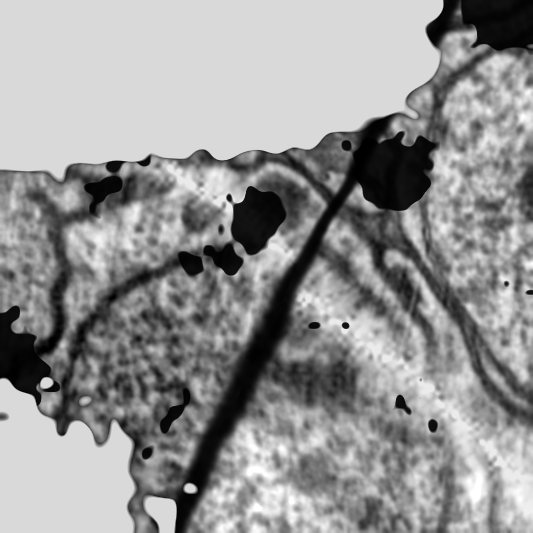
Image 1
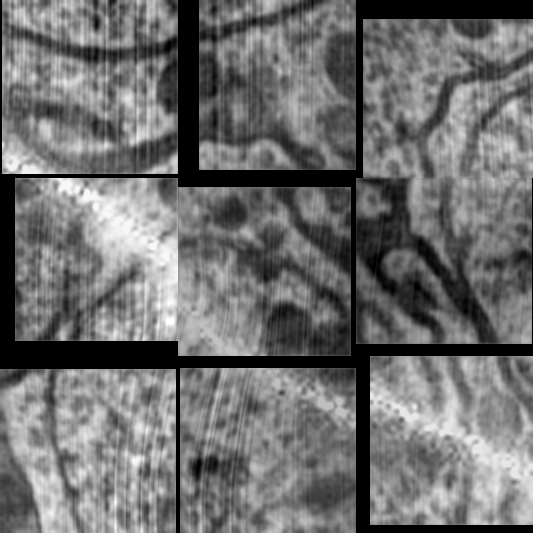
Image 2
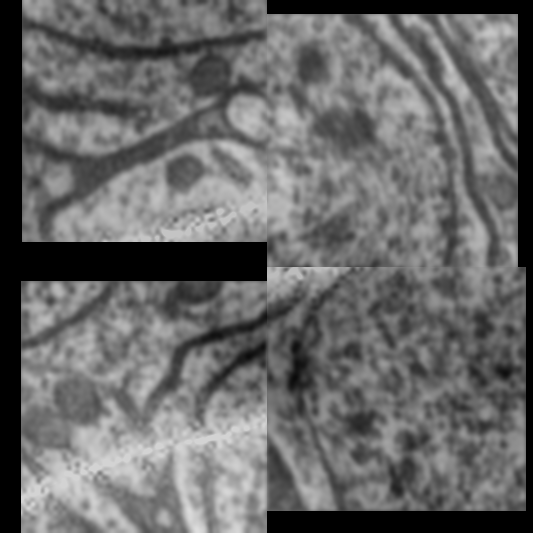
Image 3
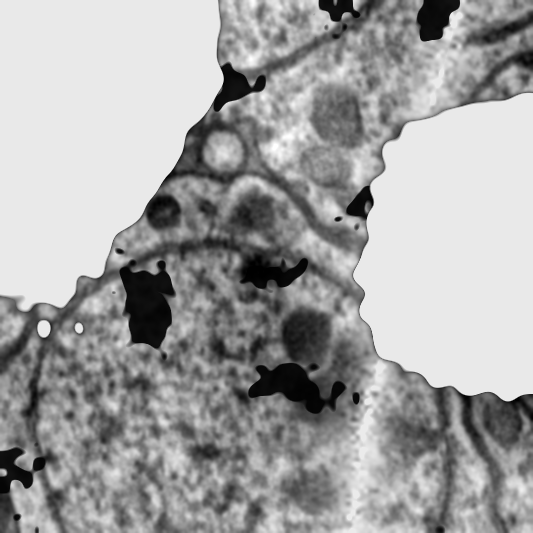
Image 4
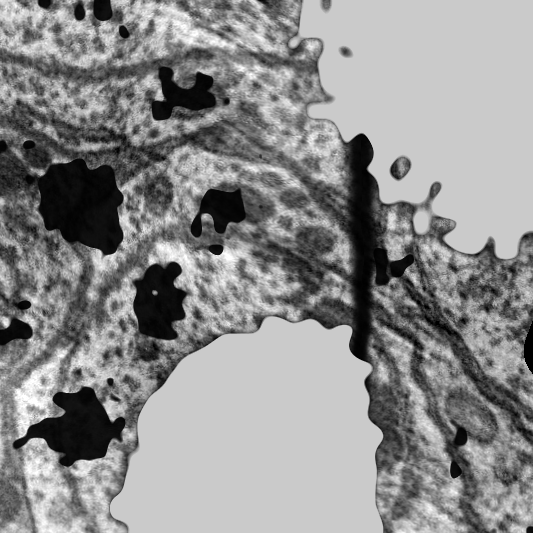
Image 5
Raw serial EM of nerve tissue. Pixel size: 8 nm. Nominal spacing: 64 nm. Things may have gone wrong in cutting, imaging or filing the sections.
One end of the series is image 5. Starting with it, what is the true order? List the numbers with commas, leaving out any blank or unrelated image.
5, 2, 4, 1, 3

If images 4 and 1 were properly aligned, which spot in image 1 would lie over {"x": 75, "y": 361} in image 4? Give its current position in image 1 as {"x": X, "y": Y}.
{"x": 106, "y": 363}

